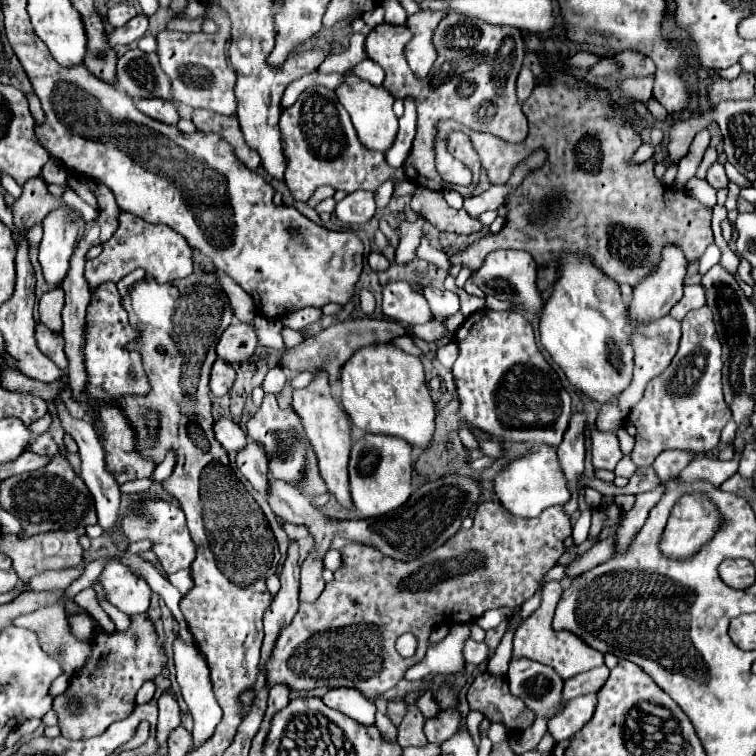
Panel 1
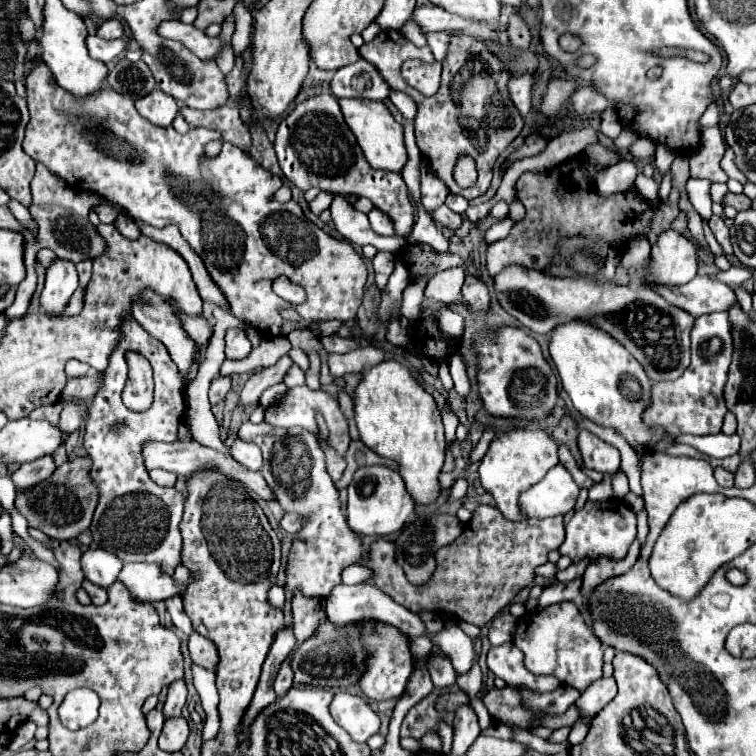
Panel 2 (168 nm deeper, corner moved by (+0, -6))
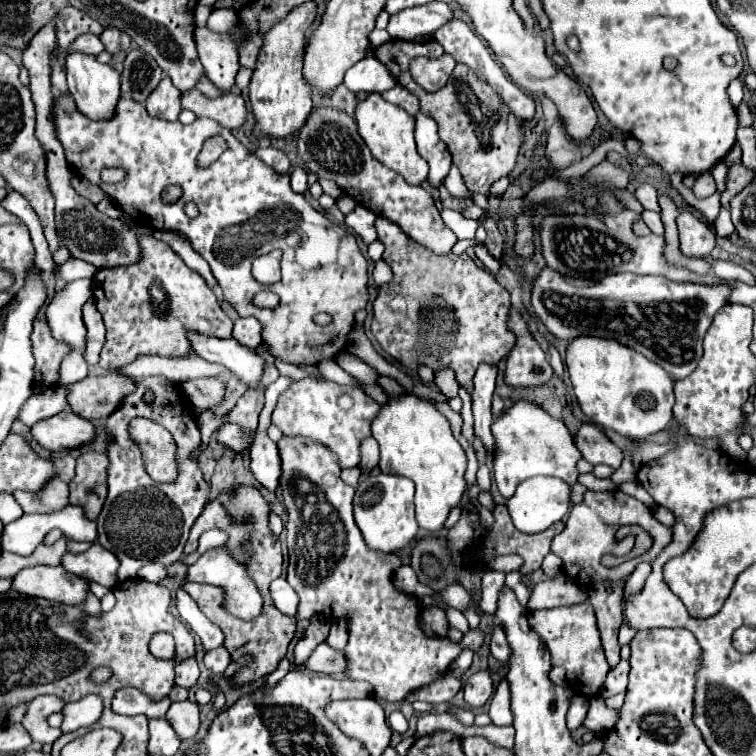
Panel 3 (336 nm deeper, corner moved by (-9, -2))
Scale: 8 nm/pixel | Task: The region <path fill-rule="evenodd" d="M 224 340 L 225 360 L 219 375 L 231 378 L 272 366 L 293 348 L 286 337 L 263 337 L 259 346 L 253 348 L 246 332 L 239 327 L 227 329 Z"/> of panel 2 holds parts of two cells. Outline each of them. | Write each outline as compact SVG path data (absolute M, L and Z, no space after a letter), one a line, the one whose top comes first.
M239 327L227 329L224 340L225 358L228 359L241 360L241 358L246 358L253 349L246 332L240 330Z
M263 337L257 348L253 348L246 358L232 360L225 358L220 365L219 375L236 377L238 374L254 373L261 368L272 366L292 349L286 337Z

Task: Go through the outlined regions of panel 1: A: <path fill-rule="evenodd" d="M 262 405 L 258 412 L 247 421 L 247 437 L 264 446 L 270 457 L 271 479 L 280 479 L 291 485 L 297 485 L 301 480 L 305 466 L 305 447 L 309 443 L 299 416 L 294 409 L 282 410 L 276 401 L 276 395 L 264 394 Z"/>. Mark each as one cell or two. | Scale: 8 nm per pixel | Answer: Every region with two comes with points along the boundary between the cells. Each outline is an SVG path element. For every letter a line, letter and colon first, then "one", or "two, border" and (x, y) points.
A: one

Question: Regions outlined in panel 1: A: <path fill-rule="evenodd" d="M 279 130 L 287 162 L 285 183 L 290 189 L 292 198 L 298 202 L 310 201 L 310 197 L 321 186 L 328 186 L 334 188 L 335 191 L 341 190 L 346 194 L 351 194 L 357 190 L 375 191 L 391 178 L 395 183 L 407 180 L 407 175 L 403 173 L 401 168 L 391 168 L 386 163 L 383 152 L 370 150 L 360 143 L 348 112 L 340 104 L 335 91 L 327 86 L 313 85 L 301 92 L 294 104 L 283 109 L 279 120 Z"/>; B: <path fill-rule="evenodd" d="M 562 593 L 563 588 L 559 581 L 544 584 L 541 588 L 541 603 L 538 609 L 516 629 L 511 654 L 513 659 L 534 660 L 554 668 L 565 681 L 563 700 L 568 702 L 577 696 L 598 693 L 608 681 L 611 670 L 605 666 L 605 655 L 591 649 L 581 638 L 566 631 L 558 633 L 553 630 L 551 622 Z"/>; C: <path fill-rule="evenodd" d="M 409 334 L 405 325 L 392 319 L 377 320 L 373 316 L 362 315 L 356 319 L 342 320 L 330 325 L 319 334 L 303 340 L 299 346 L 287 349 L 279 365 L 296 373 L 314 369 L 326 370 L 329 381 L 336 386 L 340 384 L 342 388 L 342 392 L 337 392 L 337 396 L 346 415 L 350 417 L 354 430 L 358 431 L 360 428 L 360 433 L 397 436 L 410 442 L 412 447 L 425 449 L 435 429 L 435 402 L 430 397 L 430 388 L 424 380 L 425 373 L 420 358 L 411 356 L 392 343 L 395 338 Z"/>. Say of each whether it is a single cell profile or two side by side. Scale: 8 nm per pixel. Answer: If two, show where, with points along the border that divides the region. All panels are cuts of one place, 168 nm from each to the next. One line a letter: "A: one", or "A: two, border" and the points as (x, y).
A: one
B: two, border (604, 665), (576, 673), (565, 681)
C: two, border (391, 343), (373, 341), (360, 347), (338, 370), (336, 383)

